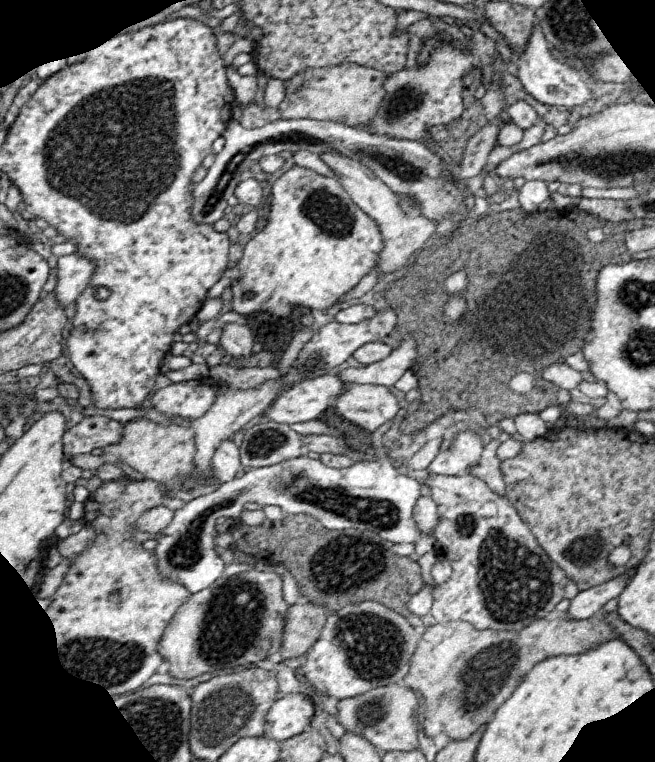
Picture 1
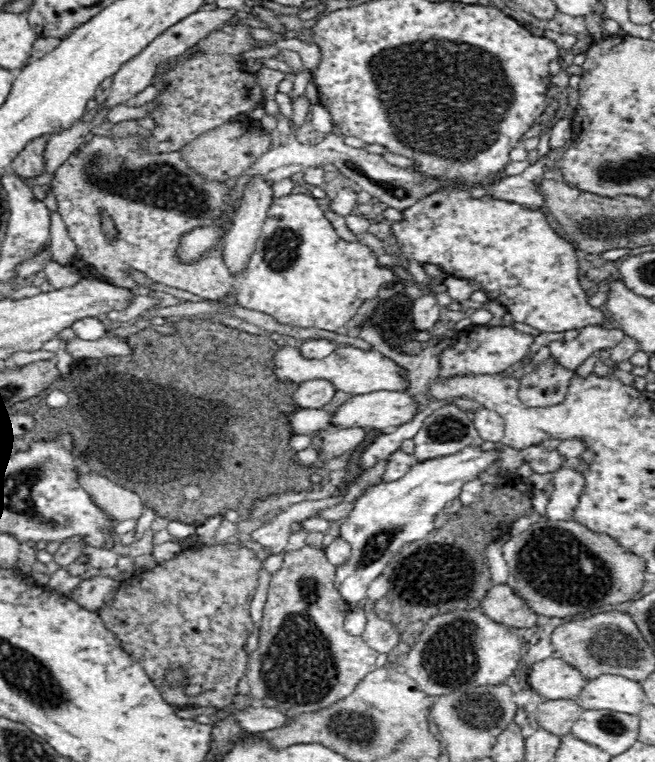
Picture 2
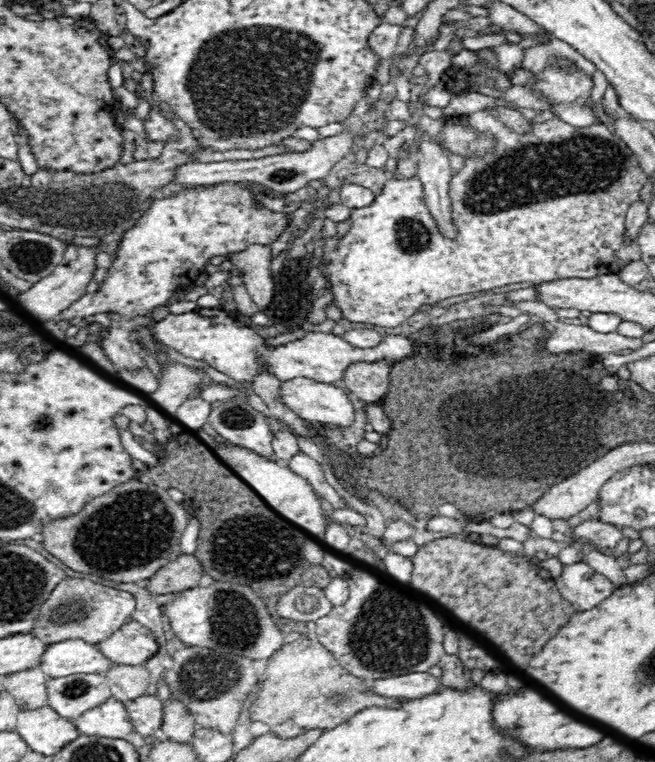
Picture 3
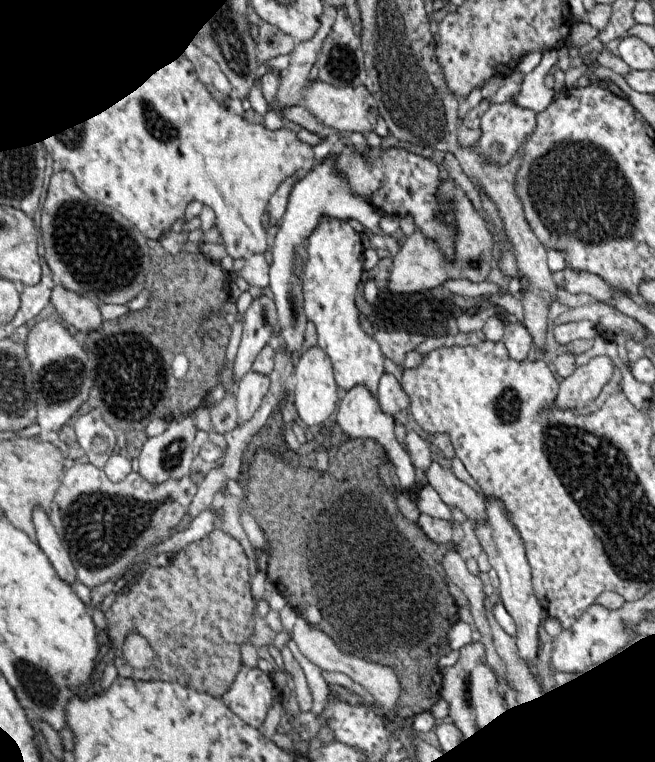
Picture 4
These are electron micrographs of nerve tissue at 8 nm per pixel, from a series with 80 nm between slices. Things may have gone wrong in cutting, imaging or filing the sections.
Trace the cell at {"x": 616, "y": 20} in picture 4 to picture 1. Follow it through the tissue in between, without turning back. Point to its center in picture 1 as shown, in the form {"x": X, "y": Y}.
{"x": 104, "y": 150}

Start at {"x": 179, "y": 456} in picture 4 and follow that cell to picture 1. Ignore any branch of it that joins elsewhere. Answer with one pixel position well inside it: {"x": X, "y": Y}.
{"x": 378, "y": 496}

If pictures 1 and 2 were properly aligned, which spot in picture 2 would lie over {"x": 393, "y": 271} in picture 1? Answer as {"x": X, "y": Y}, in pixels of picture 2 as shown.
{"x": 253, "y": 334}

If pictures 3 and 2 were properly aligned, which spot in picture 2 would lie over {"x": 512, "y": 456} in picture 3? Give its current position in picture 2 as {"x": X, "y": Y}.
{"x": 171, "y": 462}

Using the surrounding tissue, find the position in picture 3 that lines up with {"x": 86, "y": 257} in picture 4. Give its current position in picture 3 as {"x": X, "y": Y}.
{"x": 126, "y": 545}

